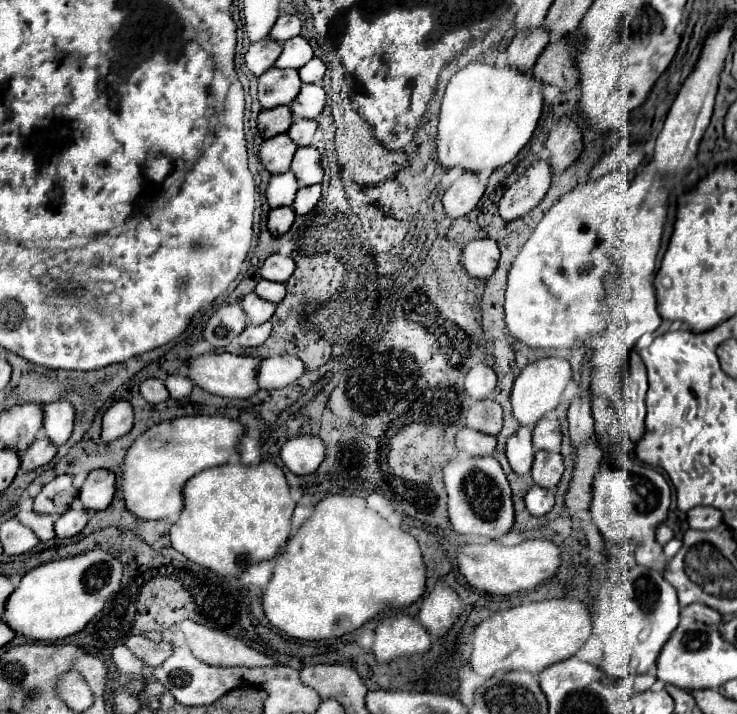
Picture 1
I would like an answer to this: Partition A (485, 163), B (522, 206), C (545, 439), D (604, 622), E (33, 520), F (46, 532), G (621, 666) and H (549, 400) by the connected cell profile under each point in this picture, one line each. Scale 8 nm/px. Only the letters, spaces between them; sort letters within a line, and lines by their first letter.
A
B
C
D G
E F
H

